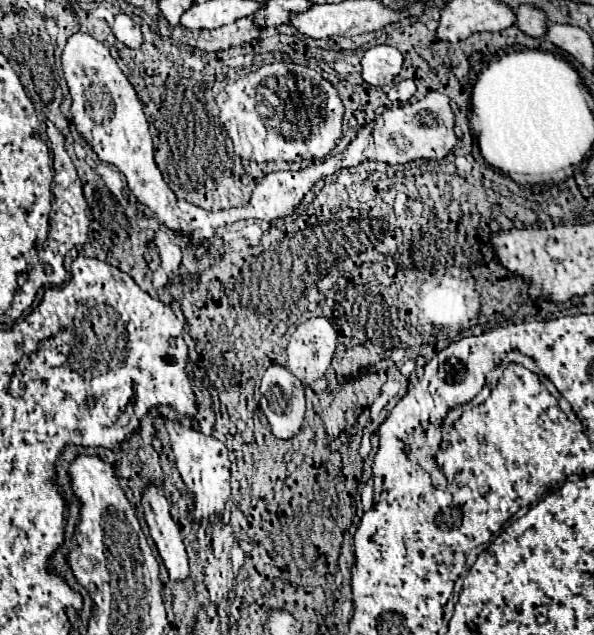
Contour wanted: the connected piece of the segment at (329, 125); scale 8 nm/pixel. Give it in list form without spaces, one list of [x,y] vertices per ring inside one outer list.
[[[275,62],[267,64],[231,84],[219,96],[219,120],[233,140],[235,154],[255,162],[301,162],[327,156],[341,138],[343,104],[339,94],[319,72]]]

